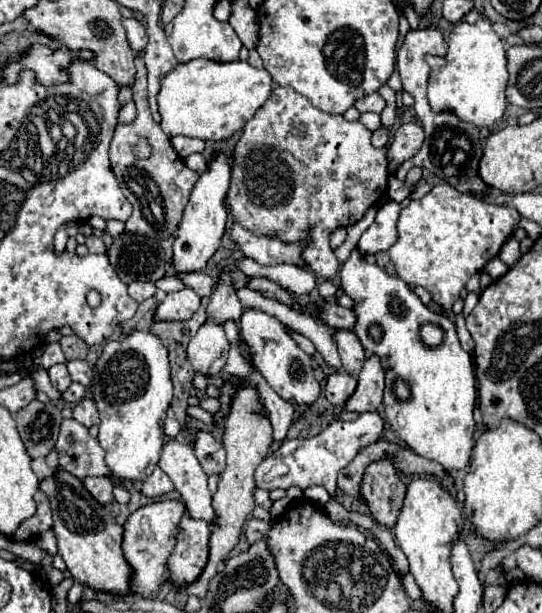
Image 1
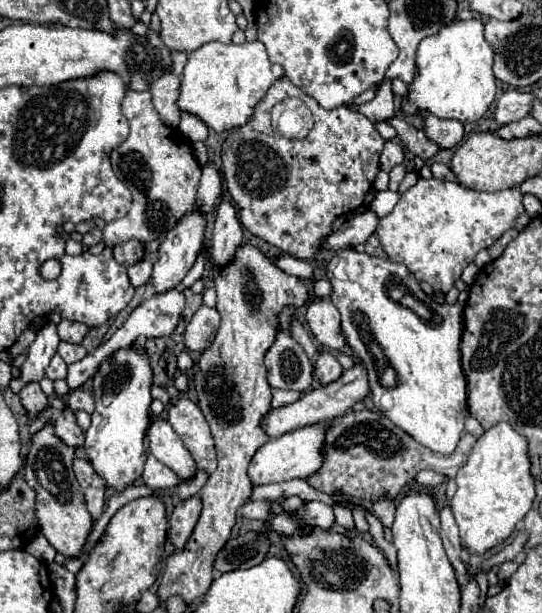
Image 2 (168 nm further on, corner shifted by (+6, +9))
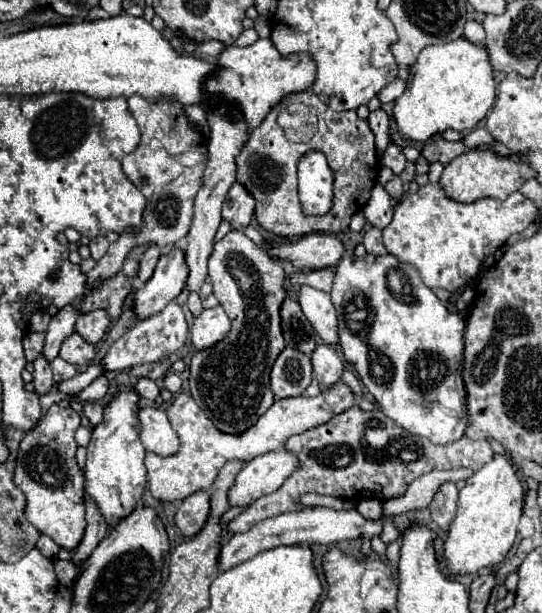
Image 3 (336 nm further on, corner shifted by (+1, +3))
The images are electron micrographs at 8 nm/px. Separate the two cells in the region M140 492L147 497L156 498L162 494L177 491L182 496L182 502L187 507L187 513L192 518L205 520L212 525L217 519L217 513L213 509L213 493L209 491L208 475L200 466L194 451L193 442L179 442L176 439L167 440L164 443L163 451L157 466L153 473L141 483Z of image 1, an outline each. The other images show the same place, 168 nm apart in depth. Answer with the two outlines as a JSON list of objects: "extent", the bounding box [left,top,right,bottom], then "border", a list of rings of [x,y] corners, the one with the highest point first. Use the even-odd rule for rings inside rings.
[{"extent":[158,439,217,525],"border":[[[176,439],[167,440],[158,463],[159,468],[169,476],[170,482],[174,484],[174,491],[182,496],[182,502],[187,507],[187,513],[192,518],[205,520],[212,525],[217,519],[217,513],[213,509],[213,493],[209,491],[208,475],[200,466],[194,451],[193,442],[179,442]]]},{"extent":[140,465,174,498],"border":[[[158,465],[153,469],[153,473],[147,476],[141,484],[140,492],[150,498],[156,498],[174,491],[174,484],[170,482],[169,476]]]}]

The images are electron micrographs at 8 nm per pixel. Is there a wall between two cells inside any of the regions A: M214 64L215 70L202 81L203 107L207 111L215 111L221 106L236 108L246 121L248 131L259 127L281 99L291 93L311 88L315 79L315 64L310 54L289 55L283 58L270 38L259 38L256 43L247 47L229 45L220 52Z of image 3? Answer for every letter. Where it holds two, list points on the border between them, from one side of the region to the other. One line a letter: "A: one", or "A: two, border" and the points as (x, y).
A: one

